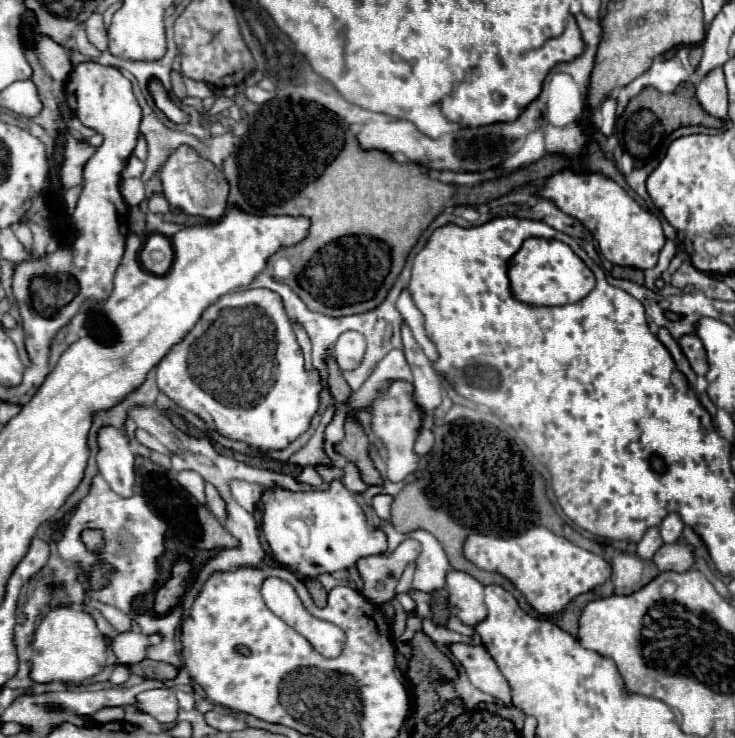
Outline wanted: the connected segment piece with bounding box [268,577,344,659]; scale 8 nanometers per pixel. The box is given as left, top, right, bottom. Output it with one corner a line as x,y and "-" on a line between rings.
268,577
268,609
284,623
294,627
302,637
306,637
320,655
334,659
342,653
344,631
310,615
290,583

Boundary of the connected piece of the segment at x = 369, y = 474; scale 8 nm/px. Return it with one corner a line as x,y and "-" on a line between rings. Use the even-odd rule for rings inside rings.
354,419
354,421
348,421
346,423
346,437
344,441
336,447
340,455
344,455
350,463
356,465
356,469
360,471
360,477
366,485
382,485
382,479
380,479
380,473
376,471
372,459
370,459
370,451
368,451
370,443
368,443
368,437
364,435
360,423

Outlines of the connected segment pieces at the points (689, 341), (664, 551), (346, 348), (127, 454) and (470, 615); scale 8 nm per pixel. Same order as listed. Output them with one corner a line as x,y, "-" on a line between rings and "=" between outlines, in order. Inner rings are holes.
684,335
678,343
680,343
684,355
688,357
694,373
696,375
706,375
708,361
706,361
706,351
704,351
704,345
702,345
700,337
698,335
=
670,543
662,545
652,561
660,571
688,571
694,563
694,553
686,543
=
346,331
336,343
336,363
340,369
356,369
364,357
366,339
356,331
=
104,427
98,433
98,469
112,491
120,497
134,495
134,453
130,451
128,439
114,427
=
450,571
446,585
448,585
448,601
454,617
458,617
468,627
476,627
486,619
488,609
484,605
482,583
478,583
464,571

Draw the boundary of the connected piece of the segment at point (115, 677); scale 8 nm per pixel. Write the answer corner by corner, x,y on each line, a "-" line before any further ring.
116,665
114,671
112,671
112,675
110,675
110,681
114,685
122,685
122,683
128,681
128,675
130,675
130,671
128,671
126,665

